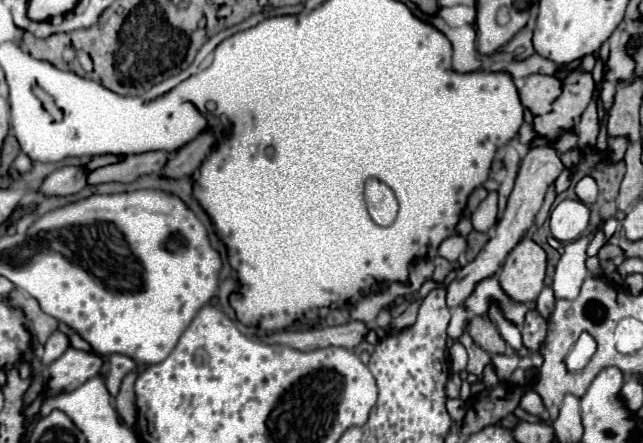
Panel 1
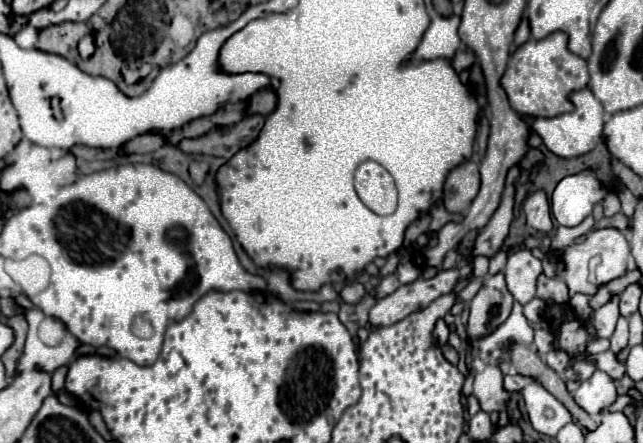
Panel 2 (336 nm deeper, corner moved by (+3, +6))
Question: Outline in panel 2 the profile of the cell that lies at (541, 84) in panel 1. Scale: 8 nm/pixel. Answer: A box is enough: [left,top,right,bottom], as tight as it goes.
[501,32,589,118]

